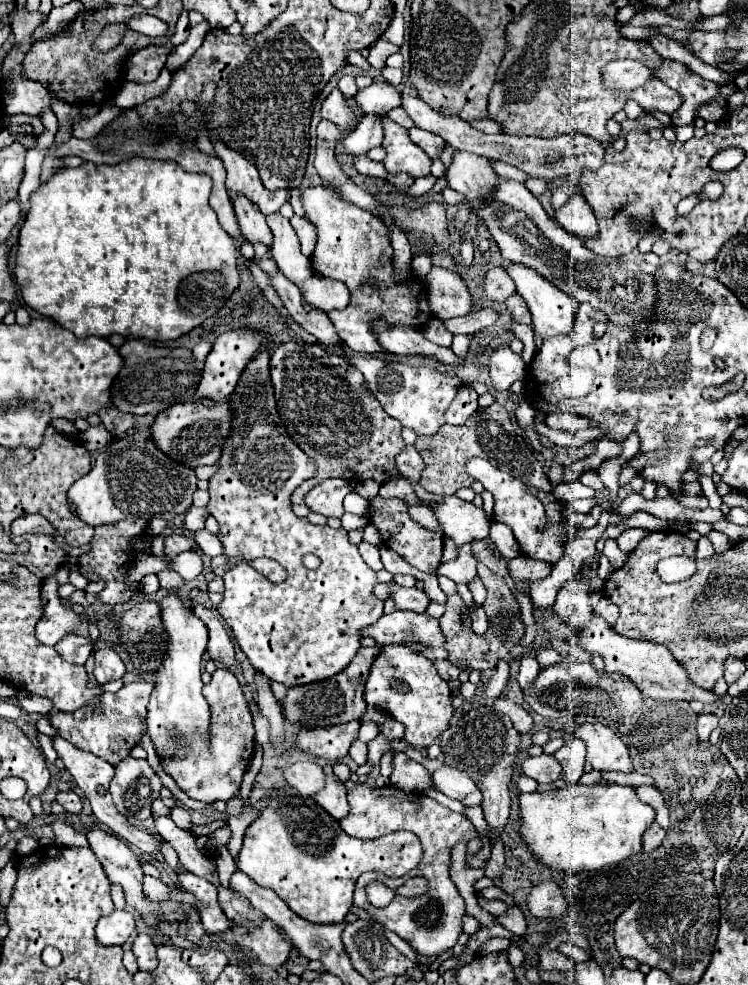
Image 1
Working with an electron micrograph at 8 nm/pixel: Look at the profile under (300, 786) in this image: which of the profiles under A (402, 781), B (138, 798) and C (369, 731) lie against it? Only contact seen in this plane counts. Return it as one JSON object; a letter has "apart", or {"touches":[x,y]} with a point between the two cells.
{"A":"apart","B":"apart","C":"apart"}

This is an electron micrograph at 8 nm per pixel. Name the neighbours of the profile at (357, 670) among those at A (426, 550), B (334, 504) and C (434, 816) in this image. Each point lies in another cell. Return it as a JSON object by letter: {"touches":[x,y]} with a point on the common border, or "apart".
{"A":"apart","B":"apart","C":"apart"}

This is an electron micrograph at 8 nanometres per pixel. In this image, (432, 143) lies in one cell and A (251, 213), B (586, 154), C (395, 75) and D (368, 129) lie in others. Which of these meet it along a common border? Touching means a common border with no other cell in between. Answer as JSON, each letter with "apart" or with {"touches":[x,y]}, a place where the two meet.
{"A":"apart","B":{"touches":[431,132]},"C":"apart","D":"apart"}

